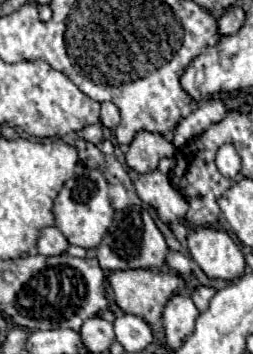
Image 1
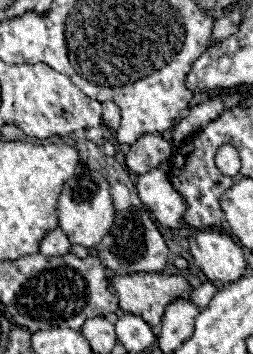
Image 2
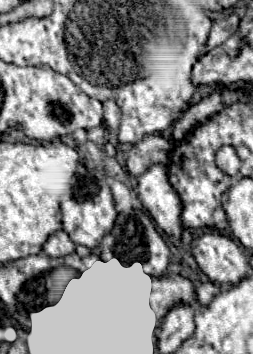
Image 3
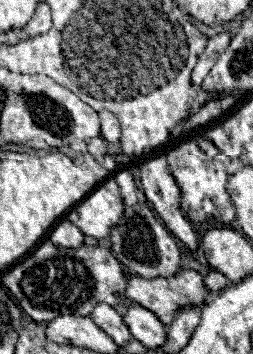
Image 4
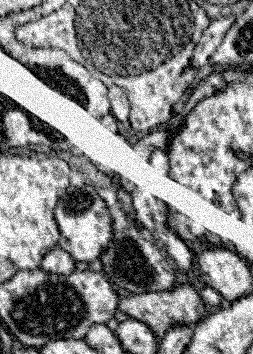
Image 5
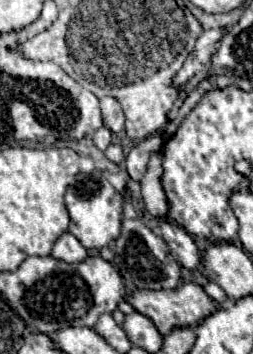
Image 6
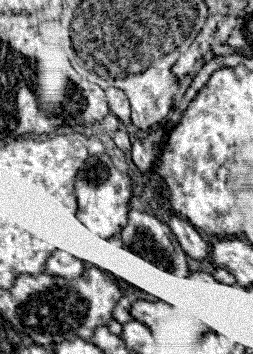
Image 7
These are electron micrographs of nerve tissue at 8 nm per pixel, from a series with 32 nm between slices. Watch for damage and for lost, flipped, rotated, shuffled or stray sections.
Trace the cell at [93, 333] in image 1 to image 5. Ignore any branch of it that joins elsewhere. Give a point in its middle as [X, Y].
[99, 337]

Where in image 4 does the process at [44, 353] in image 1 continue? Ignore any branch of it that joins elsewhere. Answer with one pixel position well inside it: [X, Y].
[67, 330]

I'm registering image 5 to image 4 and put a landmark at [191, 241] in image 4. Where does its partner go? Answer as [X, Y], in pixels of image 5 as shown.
[183, 256]

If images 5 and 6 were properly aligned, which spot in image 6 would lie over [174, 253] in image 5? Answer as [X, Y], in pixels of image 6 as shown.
[178, 246]

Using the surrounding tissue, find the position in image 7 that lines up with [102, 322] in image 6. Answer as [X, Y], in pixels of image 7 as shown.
[96, 334]

